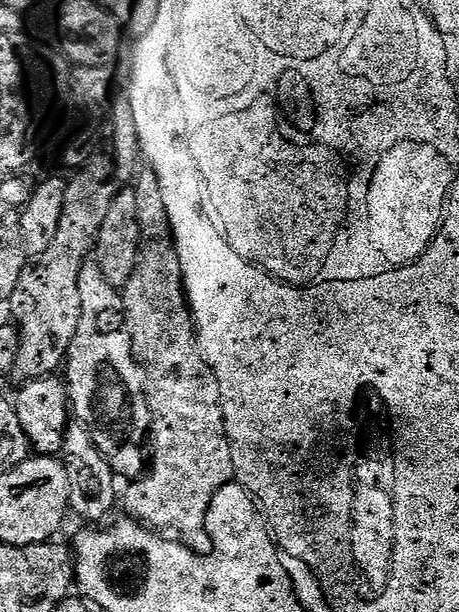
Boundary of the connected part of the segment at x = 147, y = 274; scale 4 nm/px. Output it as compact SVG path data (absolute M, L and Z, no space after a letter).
M146 166L143 172L132 181L136 202L140 209L140 230L142 247L138 249L138 261L132 278L122 292L126 307L126 318L132 334L134 357L142 363L146 371L146 386L150 397L150 419L152 421L152 459L148 471L135 479L120 496L120 504L127 508L133 519L154 529L159 534L169 534L177 538L196 554L206 556L214 549L212 538L206 529L208 506L212 498L225 484L234 480L234 459L230 449L230 438L226 435L226 423L222 413L220 382L208 366L198 345L198 334L194 317L190 311L190 301L186 299L186 285L180 270L180 258L170 234L168 210L164 210L164 194L160 194L160 182L154 169Z

